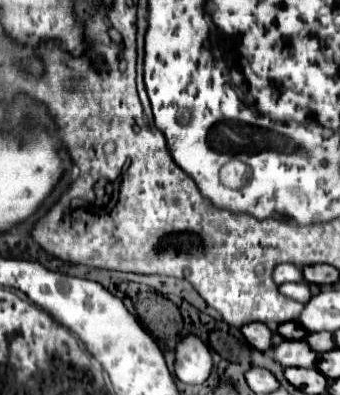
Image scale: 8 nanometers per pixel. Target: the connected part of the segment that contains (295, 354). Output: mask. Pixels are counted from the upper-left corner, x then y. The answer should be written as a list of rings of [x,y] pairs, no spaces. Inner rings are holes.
[[[280,339],[280,343],[274,343],[274,361],[282,367],[314,367],[314,361],[318,355],[306,347],[306,341],[288,341]]]

